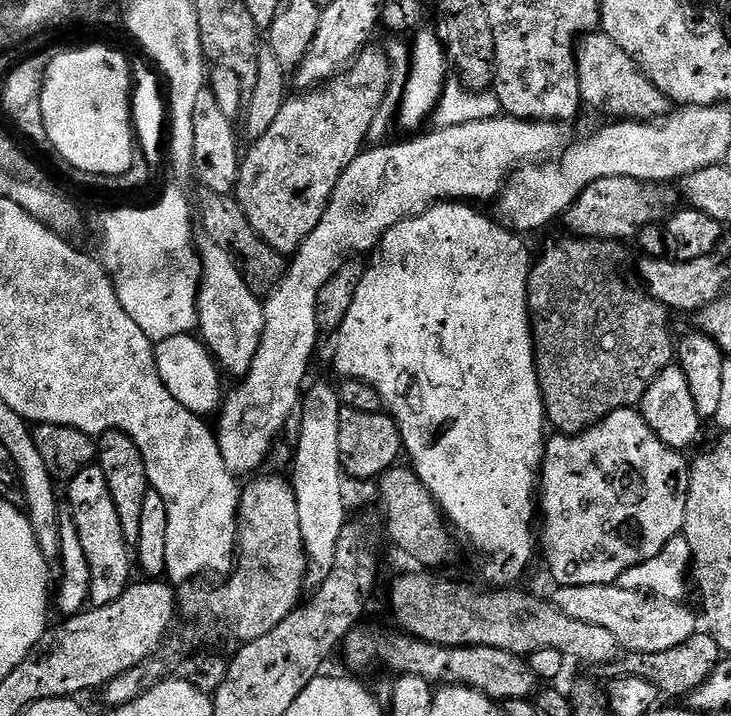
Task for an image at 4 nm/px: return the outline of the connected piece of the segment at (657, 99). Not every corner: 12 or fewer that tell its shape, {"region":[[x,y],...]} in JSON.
{"region":[[603,30],[577,43],[580,97],[655,122],[668,97]]}

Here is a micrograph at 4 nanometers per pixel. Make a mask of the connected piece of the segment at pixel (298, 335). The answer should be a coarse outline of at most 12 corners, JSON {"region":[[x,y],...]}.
{"region":[[479,120],[369,147],[263,301],[214,431],[240,478],[293,419],[341,263],[565,147]]}

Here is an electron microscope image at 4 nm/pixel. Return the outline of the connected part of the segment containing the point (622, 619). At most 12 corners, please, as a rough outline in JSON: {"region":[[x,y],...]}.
{"region":[[616,584],[555,589],[569,618],[621,649],[661,652],[697,635],[687,603]]}

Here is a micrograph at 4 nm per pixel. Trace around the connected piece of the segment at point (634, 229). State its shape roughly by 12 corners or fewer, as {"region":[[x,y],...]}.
{"region":[[629,176],[598,178],[562,224],[585,240],[631,241],[673,211]]}

